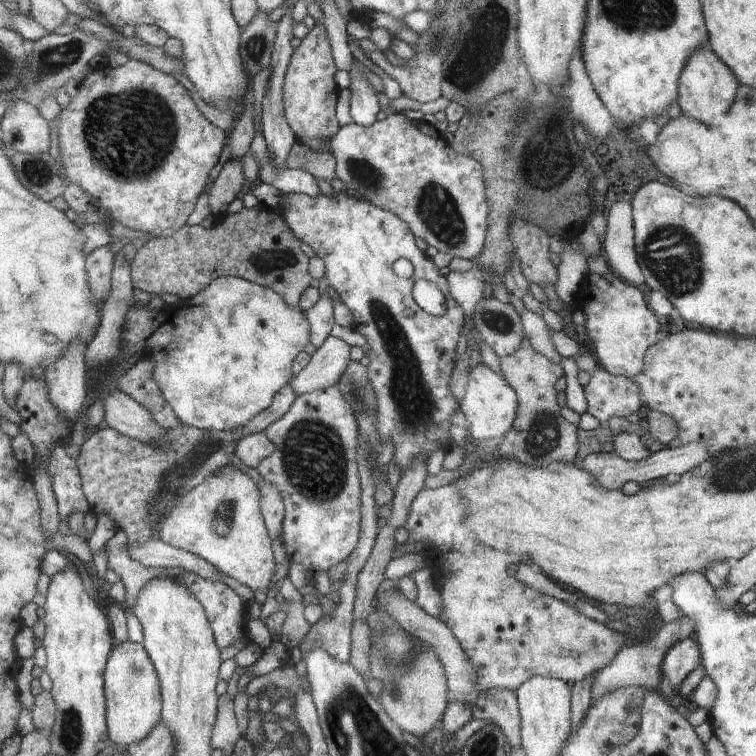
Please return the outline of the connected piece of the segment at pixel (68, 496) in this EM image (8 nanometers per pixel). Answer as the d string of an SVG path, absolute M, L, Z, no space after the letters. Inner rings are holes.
M65 444L52 448L50 458L48 458L48 474L50 474L50 478L52 478L52 488L57 500L58 518L60 519L60 524L58 524L59 537L70 535L68 516L70 516L72 512L81 512L85 514L91 512L90 505L81 487L81 478L75 458L70 457L66 453L64 447Z

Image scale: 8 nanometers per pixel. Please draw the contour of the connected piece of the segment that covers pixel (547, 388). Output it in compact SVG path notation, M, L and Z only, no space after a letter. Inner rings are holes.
M525 336L523 344L516 353L499 358L499 367L503 377L515 389L519 399L515 424L497 447L501 458L518 460L524 466L536 468L544 468L558 461L574 463L578 450L579 428L560 416L560 408L556 404L556 390L552 388L556 380L562 376L559 363L552 362L546 355L540 354Z

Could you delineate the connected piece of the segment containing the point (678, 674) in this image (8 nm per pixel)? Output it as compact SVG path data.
M691 636L668 649L661 664L661 676L668 678L674 692L677 692L688 674L700 663L698 641Z

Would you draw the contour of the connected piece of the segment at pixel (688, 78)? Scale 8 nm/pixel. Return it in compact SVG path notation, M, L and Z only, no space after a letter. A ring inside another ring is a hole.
M710 46L696 50L696 54L692 54L692 62L688 62L688 70L684 70L684 78L680 78L680 98L677 98L680 114L702 124L714 124L714 120L720 120L728 114L738 92L738 81L735 72Z

